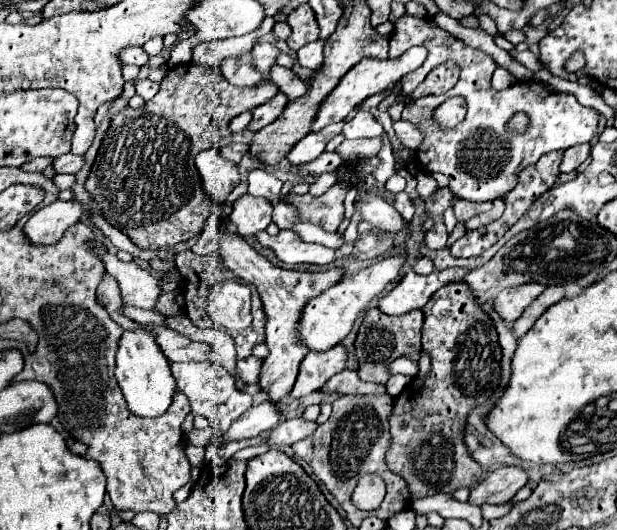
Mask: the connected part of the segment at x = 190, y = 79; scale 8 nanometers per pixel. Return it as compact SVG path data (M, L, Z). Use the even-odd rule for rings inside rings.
M195 64L171 68L159 84L159 92L155 94L155 98L147 102L143 110L125 108L113 116L113 124L103 138L103 146L99 148L97 160L85 184L101 216L131 240L155 242L151 248L143 250L161 250L199 236L207 218L213 212L213 202L209 200L209 196L205 196L205 190L201 188L201 178L197 176L195 168L195 156L205 148L217 146L221 138L229 136L229 122L235 116L239 116L245 110L253 110L259 104L265 104L277 92L277 84L269 78L263 78L257 86L239 88L229 84L223 72L215 68Z

